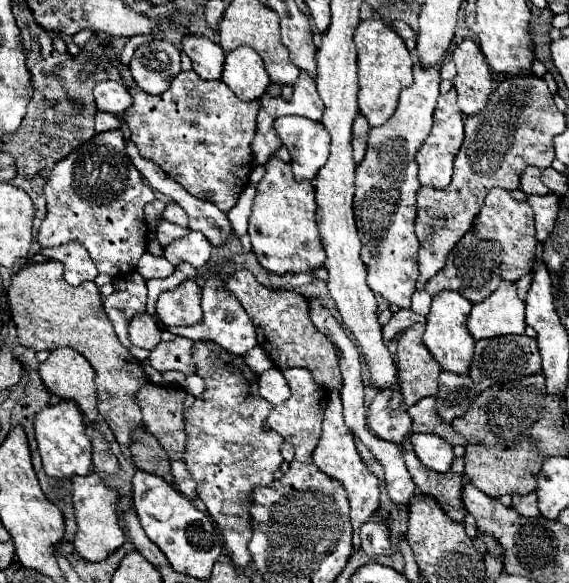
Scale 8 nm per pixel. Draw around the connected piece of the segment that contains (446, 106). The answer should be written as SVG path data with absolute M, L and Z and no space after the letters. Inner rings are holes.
M450 89L446 95L440 95L438 107L434 111L434 125L430 135L426 137L424 145L416 153L416 163L418 163L418 175L420 175L420 185L434 187L434 189L446 189L450 179L452 179L452 163L454 157L464 141L464 117L462 111L456 103L456 89Z

